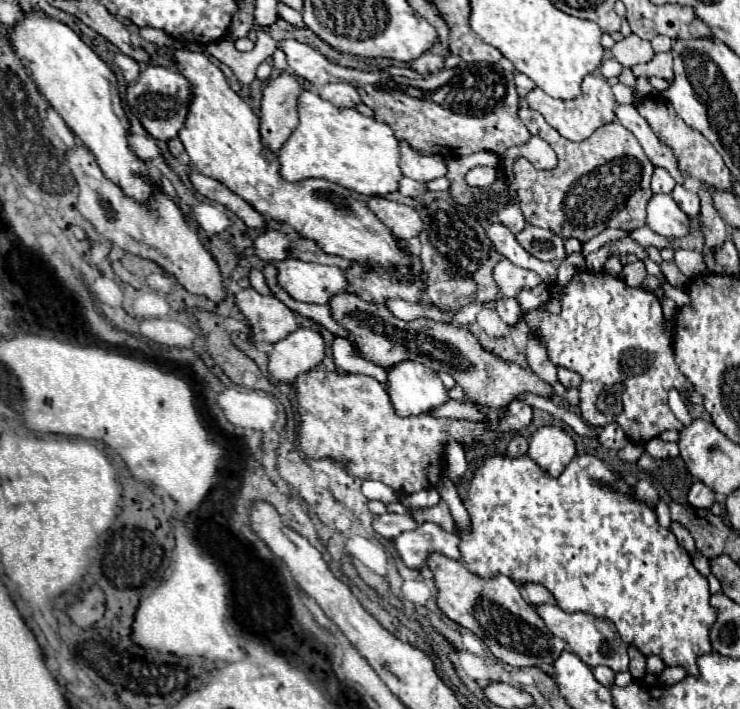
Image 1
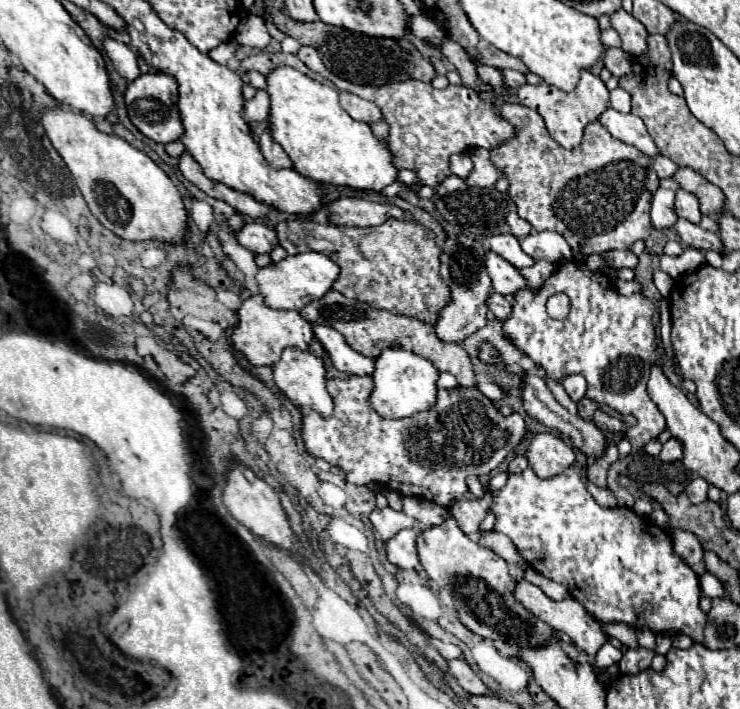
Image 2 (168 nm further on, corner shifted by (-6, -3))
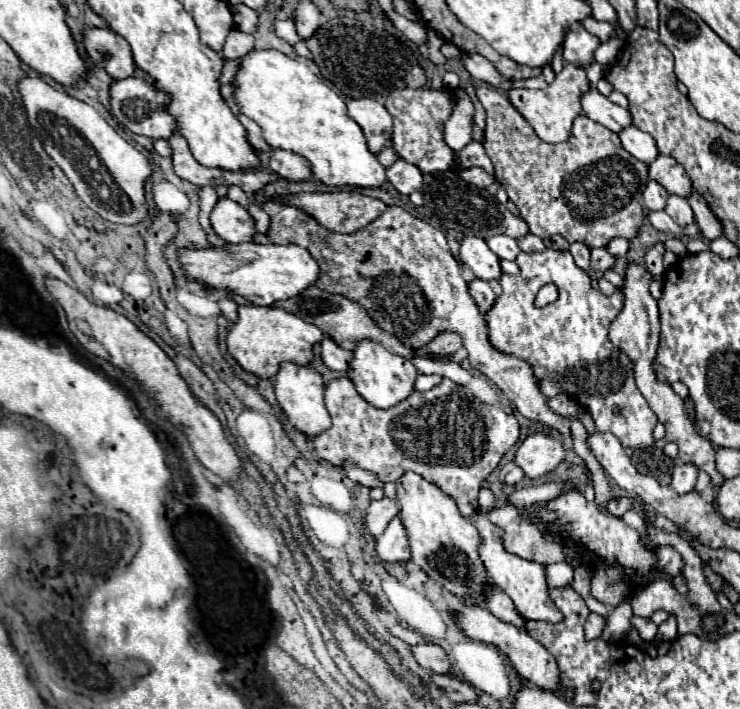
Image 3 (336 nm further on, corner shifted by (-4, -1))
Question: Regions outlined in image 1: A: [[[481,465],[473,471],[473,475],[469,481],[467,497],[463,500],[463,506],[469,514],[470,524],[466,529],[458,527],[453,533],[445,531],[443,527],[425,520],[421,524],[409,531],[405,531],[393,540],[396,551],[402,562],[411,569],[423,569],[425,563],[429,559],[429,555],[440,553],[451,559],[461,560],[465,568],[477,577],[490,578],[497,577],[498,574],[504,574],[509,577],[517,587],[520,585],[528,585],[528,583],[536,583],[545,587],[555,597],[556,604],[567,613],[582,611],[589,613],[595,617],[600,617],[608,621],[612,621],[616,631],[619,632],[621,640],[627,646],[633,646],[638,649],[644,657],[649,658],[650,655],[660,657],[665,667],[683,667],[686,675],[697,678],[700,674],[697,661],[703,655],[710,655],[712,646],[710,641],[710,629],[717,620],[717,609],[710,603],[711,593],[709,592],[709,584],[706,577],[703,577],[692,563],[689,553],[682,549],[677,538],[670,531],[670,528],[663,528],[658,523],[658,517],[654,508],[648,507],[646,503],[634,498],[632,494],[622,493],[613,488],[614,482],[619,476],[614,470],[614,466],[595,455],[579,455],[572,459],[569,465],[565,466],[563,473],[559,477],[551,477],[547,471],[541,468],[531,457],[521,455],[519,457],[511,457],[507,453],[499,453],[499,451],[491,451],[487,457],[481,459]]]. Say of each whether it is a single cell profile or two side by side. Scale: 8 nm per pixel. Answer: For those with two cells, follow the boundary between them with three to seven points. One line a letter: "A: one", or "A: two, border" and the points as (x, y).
A: two, border (454, 532), (458, 538), (459, 543), (457, 545), (461, 559)

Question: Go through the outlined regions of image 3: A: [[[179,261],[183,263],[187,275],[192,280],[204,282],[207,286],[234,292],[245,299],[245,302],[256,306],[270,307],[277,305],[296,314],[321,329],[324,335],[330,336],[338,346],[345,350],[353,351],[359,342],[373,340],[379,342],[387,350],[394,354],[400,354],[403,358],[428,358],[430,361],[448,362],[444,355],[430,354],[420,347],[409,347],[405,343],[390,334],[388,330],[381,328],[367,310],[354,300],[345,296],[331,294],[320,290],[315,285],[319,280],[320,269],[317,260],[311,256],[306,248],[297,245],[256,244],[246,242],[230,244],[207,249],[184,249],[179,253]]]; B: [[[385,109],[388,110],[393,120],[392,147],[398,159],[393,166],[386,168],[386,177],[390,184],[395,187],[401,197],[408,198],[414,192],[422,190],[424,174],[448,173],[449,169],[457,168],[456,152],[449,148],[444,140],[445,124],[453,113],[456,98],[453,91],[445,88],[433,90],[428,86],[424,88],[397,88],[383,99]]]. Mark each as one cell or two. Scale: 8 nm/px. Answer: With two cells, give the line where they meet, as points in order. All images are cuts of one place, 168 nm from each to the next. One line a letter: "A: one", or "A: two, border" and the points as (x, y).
A: two, border (313, 286), (310, 285), (294, 297), (275, 304)
B: two, border (398, 159), (400, 158), (412, 163), (423, 175)

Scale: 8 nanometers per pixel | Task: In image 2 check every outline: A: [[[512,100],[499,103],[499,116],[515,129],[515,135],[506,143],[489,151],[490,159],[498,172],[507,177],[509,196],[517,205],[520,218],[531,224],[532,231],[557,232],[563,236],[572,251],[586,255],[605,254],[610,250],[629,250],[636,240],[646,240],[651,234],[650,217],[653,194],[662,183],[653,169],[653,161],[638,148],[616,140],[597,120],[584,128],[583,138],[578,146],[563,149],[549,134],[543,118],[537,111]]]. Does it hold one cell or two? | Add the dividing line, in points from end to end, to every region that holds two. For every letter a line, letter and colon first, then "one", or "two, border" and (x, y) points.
A: one

